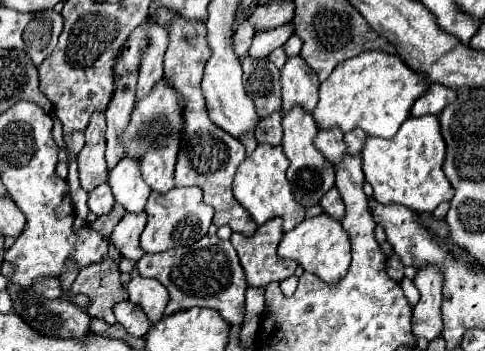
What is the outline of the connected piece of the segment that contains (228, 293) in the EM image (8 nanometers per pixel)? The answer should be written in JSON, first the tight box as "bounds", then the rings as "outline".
{"bounds":[137,235,247,325],"outline":[[[207,235],[193,243],[193,247],[179,247],[155,255],[143,255],[137,261],[137,273],[141,277],[153,277],[167,287],[169,303],[165,307],[165,315],[197,305],[217,309],[227,323],[241,325],[243,321],[247,281],[231,241],[221,241],[217,235]]]}

